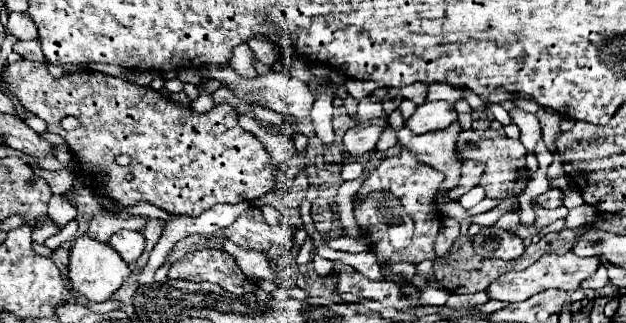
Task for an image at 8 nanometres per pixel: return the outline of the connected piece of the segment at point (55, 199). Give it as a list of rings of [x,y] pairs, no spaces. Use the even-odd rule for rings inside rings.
[[[52,196],[52,200],[48,202],[48,212],[46,214],[61,230],[68,222],[78,216],[78,210],[66,200],[66,196]]]

